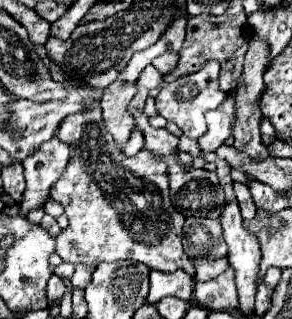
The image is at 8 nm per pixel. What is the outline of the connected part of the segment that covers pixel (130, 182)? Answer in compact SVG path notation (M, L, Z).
M87 110L67 116L57 130L57 138L61 142L67 142L71 148L71 158L63 176L51 188L51 198L65 208L65 214L69 218L69 226L61 230L61 234L57 236L57 248L55 248L57 254L71 264L81 262L87 266L97 266L101 260L115 262L127 258L127 260L143 262L151 270L169 274L181 268L193 276L195 274L193 264L181 246L181 228L185 218L181 216L181 212L173 208L167 194L169 192L167 164L155 160L153 154L149 154L147 150L141 150L135 158L127 158L121 152L117 152L113 138L103 126L103 120L89 120Z

